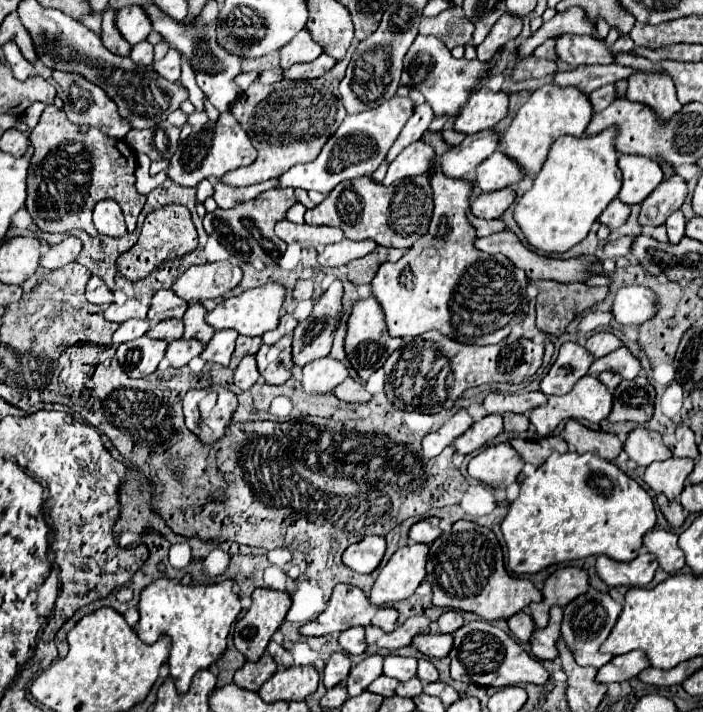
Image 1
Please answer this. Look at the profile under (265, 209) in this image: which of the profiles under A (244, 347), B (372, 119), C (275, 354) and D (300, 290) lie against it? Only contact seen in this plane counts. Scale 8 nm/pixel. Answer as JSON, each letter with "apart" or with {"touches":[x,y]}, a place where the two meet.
{"A":"apart","B":{"touches":[285,188]},"C":"apart","D":"apart"}

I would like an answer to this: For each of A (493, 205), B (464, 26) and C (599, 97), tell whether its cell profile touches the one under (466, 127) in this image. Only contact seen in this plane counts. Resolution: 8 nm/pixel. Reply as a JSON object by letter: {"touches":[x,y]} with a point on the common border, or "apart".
{"A":"apart","B":"apart","C":"apart"}

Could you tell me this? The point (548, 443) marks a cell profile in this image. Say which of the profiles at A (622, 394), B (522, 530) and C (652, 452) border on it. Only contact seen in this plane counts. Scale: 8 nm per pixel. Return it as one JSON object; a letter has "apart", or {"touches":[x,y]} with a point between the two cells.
{"A":"apart","B":{"touches":[550,455]},"C":"apart"}

